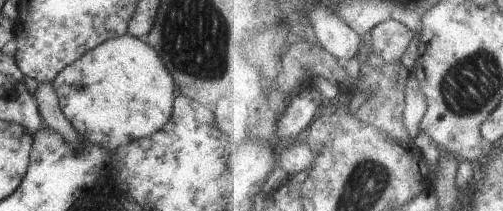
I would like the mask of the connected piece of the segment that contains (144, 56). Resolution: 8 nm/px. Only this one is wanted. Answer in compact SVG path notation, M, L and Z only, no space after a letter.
M129 33L106 40L87 51L74 63L64 67L51 84L57 93L59 112L64 112L66 119L84 140L111 152L125 143L148 137L162 129L172 115L173 101L179 92L158 52L145 39Z

